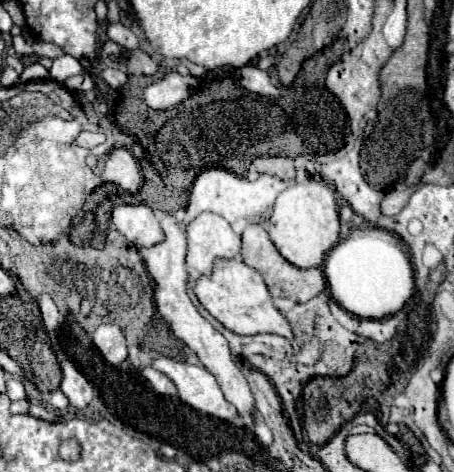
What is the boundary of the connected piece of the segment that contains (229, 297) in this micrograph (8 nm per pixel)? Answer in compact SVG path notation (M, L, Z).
M215 260L215 270L211 278L199 278L195 282L195 294L199 302L205 306L205 310L219 320L225 328L229 328L235 334L251 336L251 334L279 334L285 338L293 338L293 332L289 328L287 318L275 308L273 298L259 276L257 270L247 266L243 260Z

